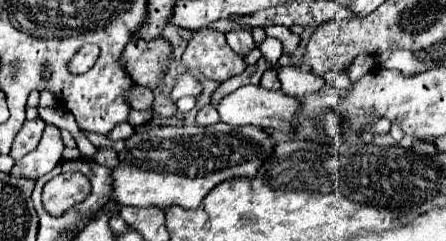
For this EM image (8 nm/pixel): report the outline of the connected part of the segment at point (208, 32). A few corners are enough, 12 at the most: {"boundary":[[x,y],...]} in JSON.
{"boundary":[[214,29],[188,41],[182,65],[212,81],[246,69],[246,55],[230,49]]}

